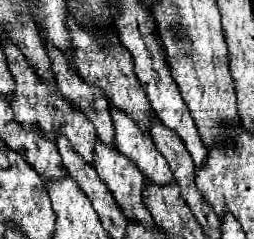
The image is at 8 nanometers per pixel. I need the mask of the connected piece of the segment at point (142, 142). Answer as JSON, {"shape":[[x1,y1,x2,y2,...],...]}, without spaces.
{"shape":[[109,104,109,108,113,118,113,128,115,128,115,146,119,148,119,152,131,156,133,162,141,168,141,172,145,172,145,178,157,184,173,182,169,164,153,144,149,132,141,130,141,126,131,116,127,116,121,108,113,104]]}

